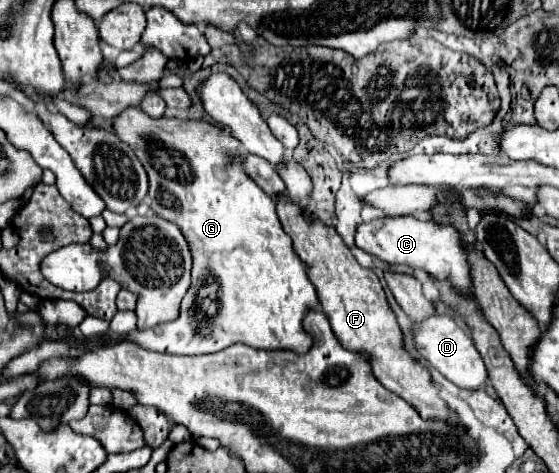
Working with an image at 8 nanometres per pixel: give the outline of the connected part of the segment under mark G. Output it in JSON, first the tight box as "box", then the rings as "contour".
{"box":[107,107,319,355],"contour":[[[125,107],[117,117],[115,121],[111,121],[111,131],[121,139],[125,141],[133,151],[135,155],[141,159],[147,175],[149,175],[149,199],[151,199],[151,209],[161,215],[163,219],[179,225],[179,229],[183,231],[185,239],[189,241],[189,247],[191,247],[191,253],[193,253],[193,259],[195,259],[195,265],[193,265],[193,271],[191,271],[191,287],[181,303],[181,309],[179,309],[179,317],[175,321],[167,321],[167,323],[159,323],[151,329],[135,329],[127,335],[117,335],[117,333],[109,333],[107,335],[107,343],[119,343],[119,341],[133,341],[137,343],[139,347],[143,349],[151,349],[151,351],[163,351],[163,353],[173,353],[173,355],[207,355],[207,353],[217,353],[233,343],[247,343],[251,347],[259,347],[259,349],[279,349],[279,347],[287,347],[287,349],[293,349],[297,353],[303,353],[311,347],[311,337],[305,333],[301,321],[303,321],[303,315],[305,311],[309,309],[315,309],[319,307],[319,301],[317,301],[317,293],[315,293],[315,287],[311,285],[311,281],[307,279],[307,273],[305,273],[305,267],[301,263],[301,259],[297,257],[297,253],[293,251],[291,247],[291,237],[283,231],[283,225],[277,217],[277,211],[275,211],[275,203],[269,195],[265,195],[255,183],[253,179],[247,175],[245,167],[243,167],[243,151],[241,151],[241,143],[239,139],[235,139],[231,133],[227,133],[223,127],[219,125],[213,125],[213,123],[205,123],[205,121],[183,121],[183,119],[177,119],[177,117],[159,117],[159,119],[151,119],[149,115],[143,113],[141,107]]]}

